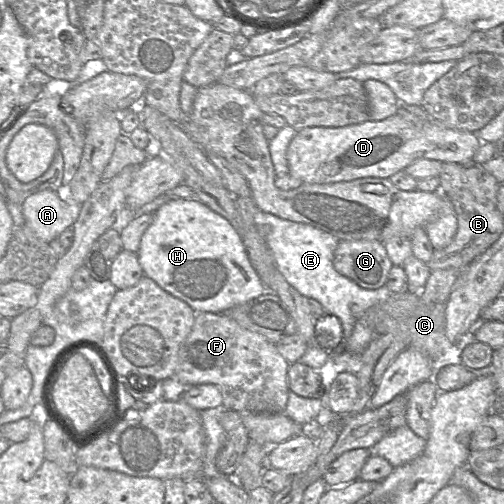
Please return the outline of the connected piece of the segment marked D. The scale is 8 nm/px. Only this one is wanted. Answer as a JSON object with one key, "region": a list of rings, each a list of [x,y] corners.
{"region":[[[393,115],[382,121],[367,120],[360,124],[344,127],[306,127],[297,131],[291,140],[286,158],[289,175],[306,184],[330,184],[350,182],[362,178],[389,179],[392,175],[404,171],[418,159],[435,160],[441,163],[470,164],[482,142],[476,133],[450,129],[429,116],[424,124],[414,124],[400,115]]]}

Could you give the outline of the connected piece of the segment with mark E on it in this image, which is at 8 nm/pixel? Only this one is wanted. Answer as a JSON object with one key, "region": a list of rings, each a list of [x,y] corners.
{"region":[[[262,211],[257,214],[257,228],[264,236],[276,267],[286,281],[304,297],[317,300],[326,315],[339,319],[343,330],[343,344],[361,315],[364,318],[373,307],[383,304],[393,295],[385,285],[376,290],[368,290],[339,274],[333,266],[339,240],[327,232]]]}

